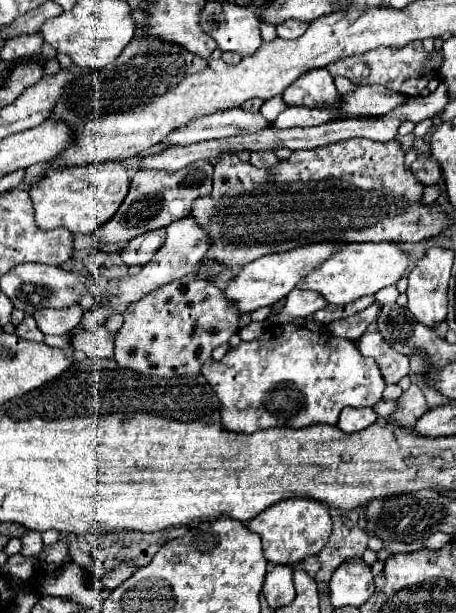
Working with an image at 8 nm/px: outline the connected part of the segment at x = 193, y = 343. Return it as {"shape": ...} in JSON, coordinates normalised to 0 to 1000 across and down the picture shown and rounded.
{"shape":[[[432,450],[371,460],[357,473],[322,480],[270,509],[270,532],[252,551],[252,587],[270,600],[353,617],[428,610],[463,574],[524,542],[524,512],[498,499],[489,476]]]}

